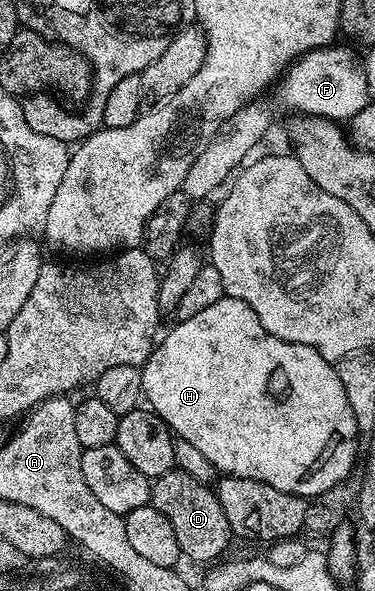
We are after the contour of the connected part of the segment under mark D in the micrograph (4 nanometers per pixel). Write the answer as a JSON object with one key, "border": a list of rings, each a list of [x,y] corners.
{"border":[[[176,469],[168,471],[152,480],[151,505],[159,509],[167,521],[171,521],[171,529],[175,529],[175,538],[186,560],[209,565],[224,556],[221,554],[229,547],[231,532],[227,516],[223,513],[223,505],[219,505],[216,490],[210,484],[195,481],[195,477]]]}

